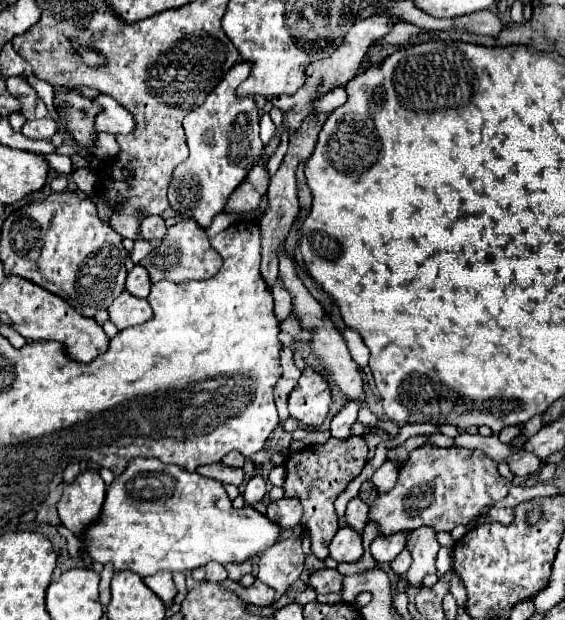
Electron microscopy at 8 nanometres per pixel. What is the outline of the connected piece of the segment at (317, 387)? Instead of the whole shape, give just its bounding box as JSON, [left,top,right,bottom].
[288,367,330,427]

